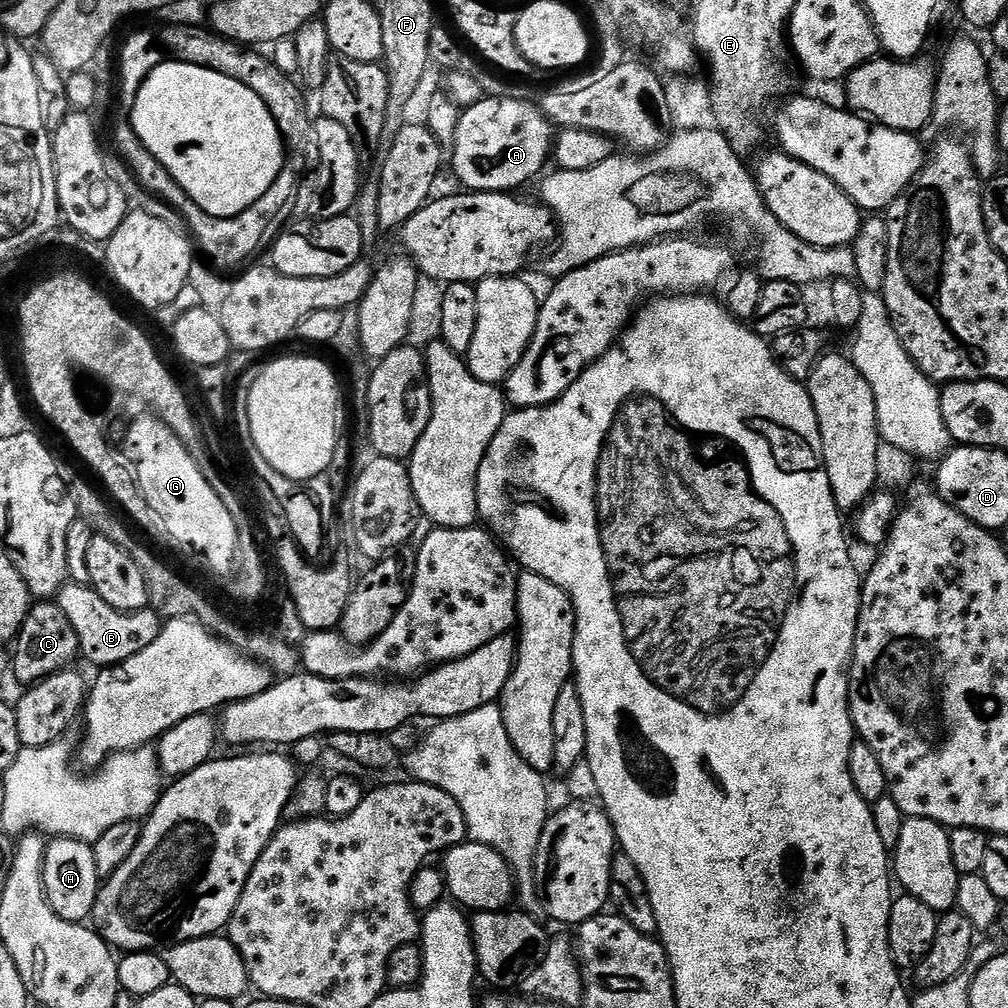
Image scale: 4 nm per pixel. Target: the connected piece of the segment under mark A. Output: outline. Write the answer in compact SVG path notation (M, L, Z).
M492 96L489 100L488 97L481 98L477 104L461 111L460 121L450 145L450 164L452 160L452 168L456 171L457 178L465 184L463 187L467 191L512 194L520 190L516 188L522 187L527 180L535 181L545 171L544 163L549 163L553 143L554 126L543 116L535 103L511 100L508 96Z

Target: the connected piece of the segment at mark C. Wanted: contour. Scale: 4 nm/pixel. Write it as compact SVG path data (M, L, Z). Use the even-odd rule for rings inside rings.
M52 600L33 603L11 648L10 668L13 673L16 671L16 680L23 686L40 684L48 676L65 671L71 665L68 663L80 656L78 634L74 634L74 626L62 614L59 603Z

